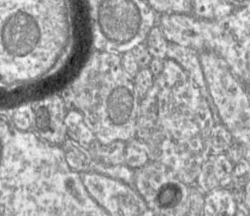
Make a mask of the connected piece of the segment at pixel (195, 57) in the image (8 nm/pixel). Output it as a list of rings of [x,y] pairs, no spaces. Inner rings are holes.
[[[169,43],[167,58],[175,60],[199,88],[202,96],[208,101],[216,123],[221,123],[216,108],[208,93],[203,71],[199,61],[199,51],[176,43]]]

